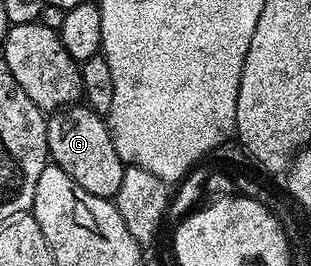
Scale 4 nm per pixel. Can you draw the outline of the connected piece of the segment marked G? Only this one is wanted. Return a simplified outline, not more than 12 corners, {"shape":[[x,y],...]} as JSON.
{"shape":[[81,102],[47,120],[50,161],[114,199],[127,165]]}

